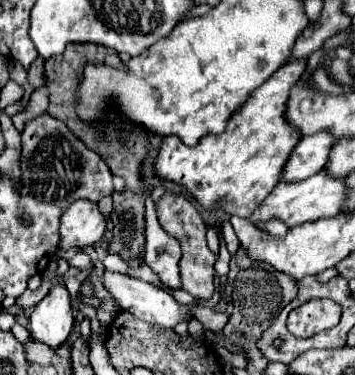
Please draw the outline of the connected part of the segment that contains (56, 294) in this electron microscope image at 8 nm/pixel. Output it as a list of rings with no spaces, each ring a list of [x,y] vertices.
[[[55,285],[43,301],[33,307],[29,315],[29,331],[35,341],[49,347],[61,345],[73,329],[71,295],[65,285]]]

